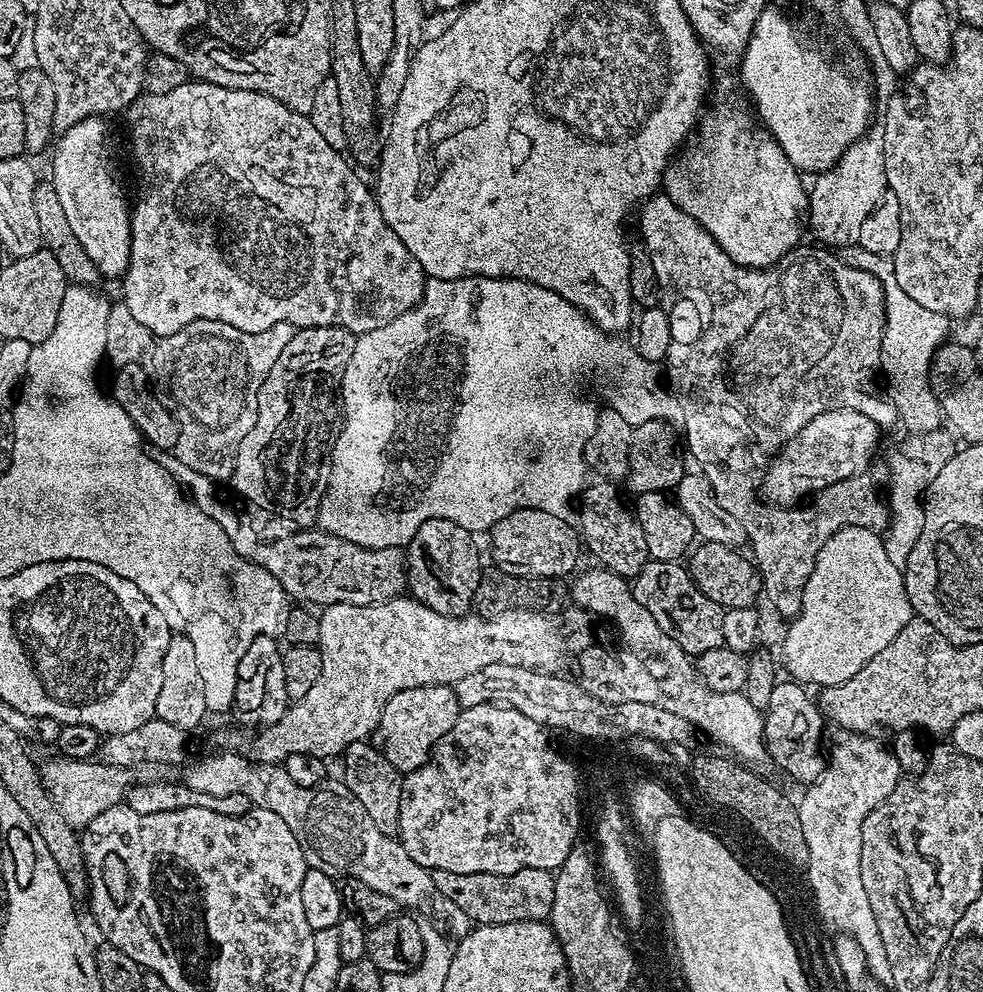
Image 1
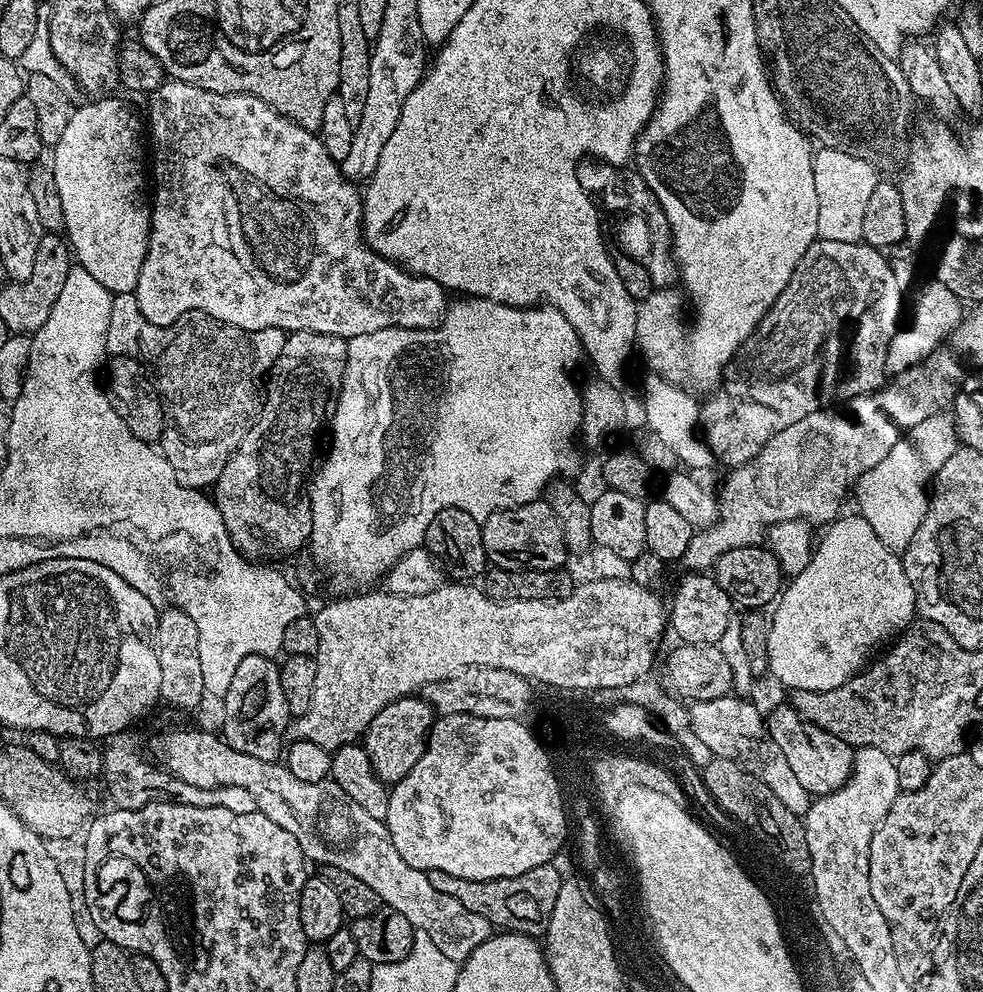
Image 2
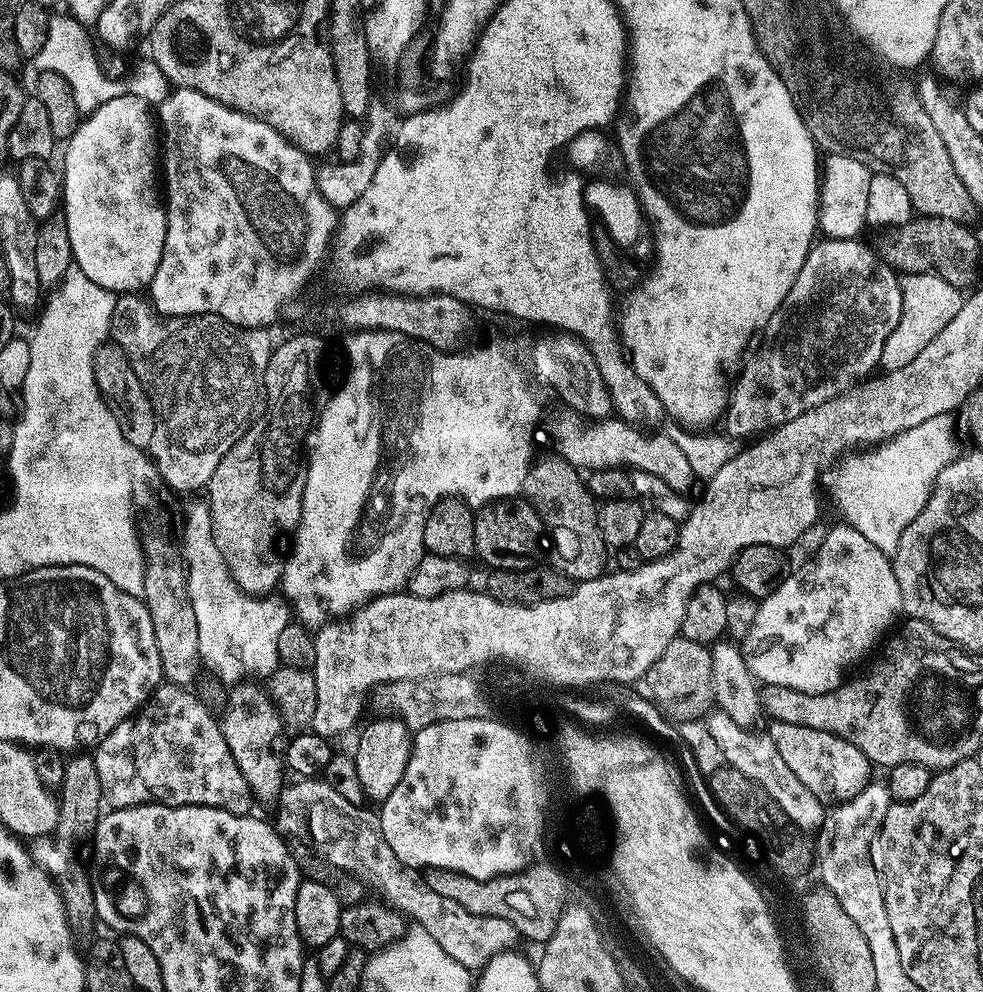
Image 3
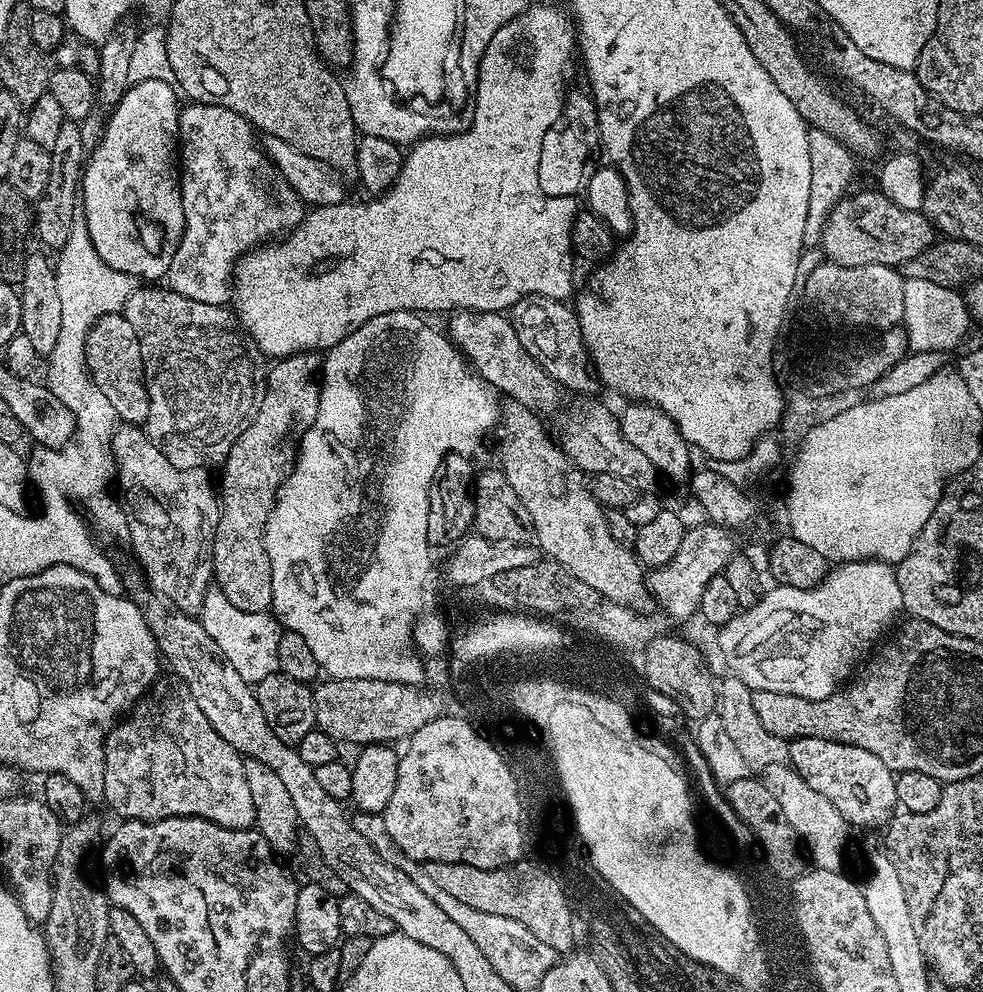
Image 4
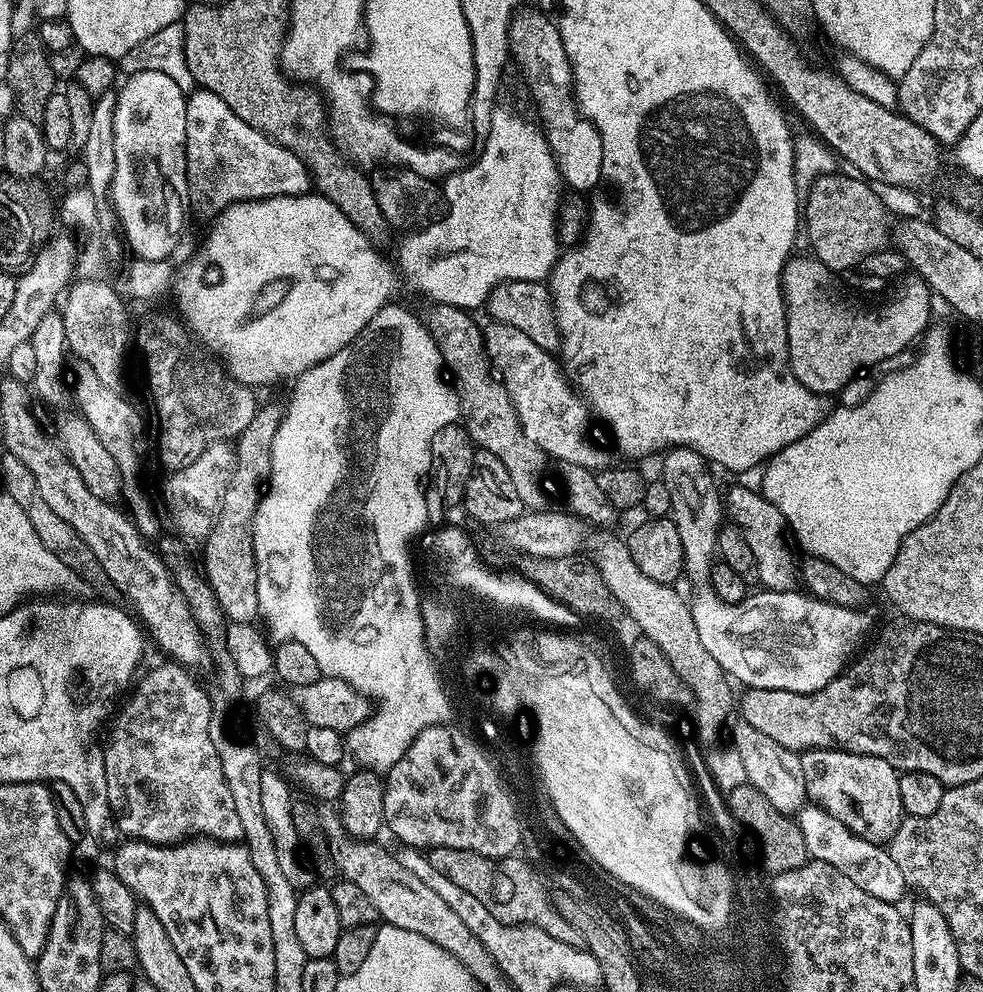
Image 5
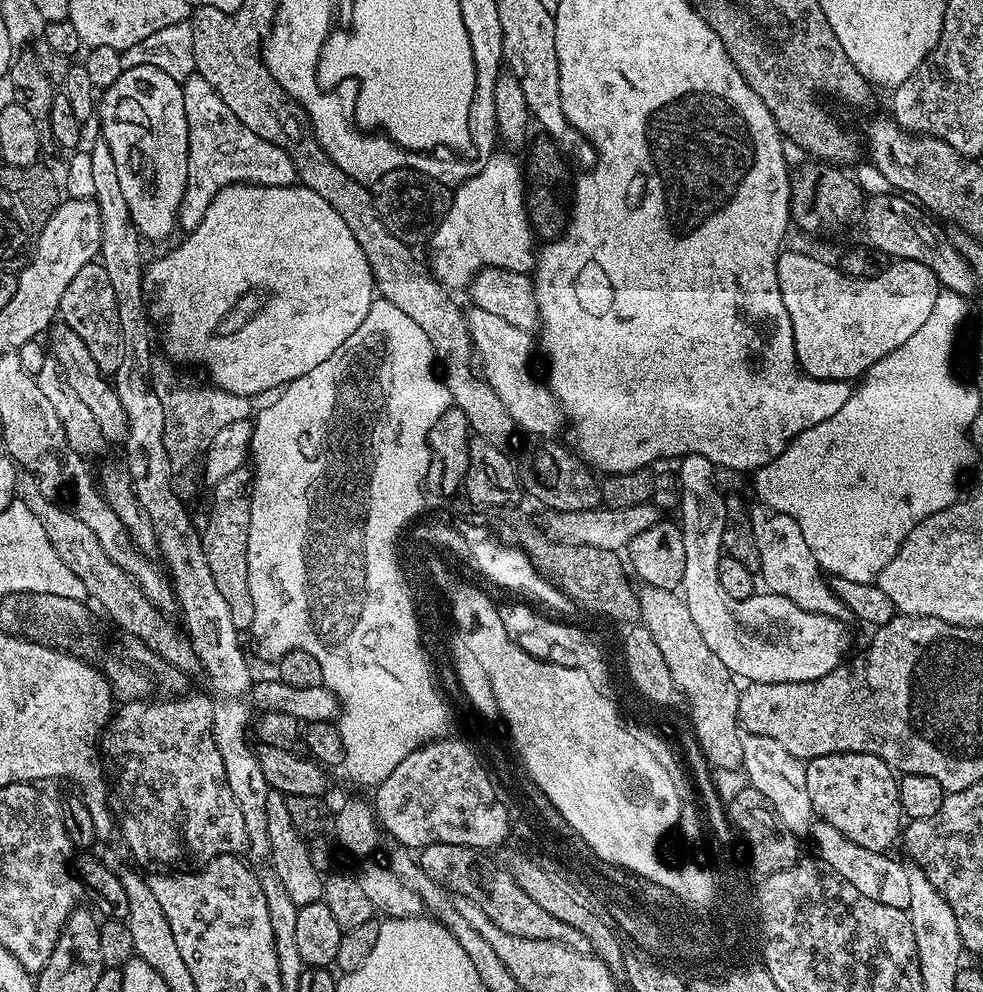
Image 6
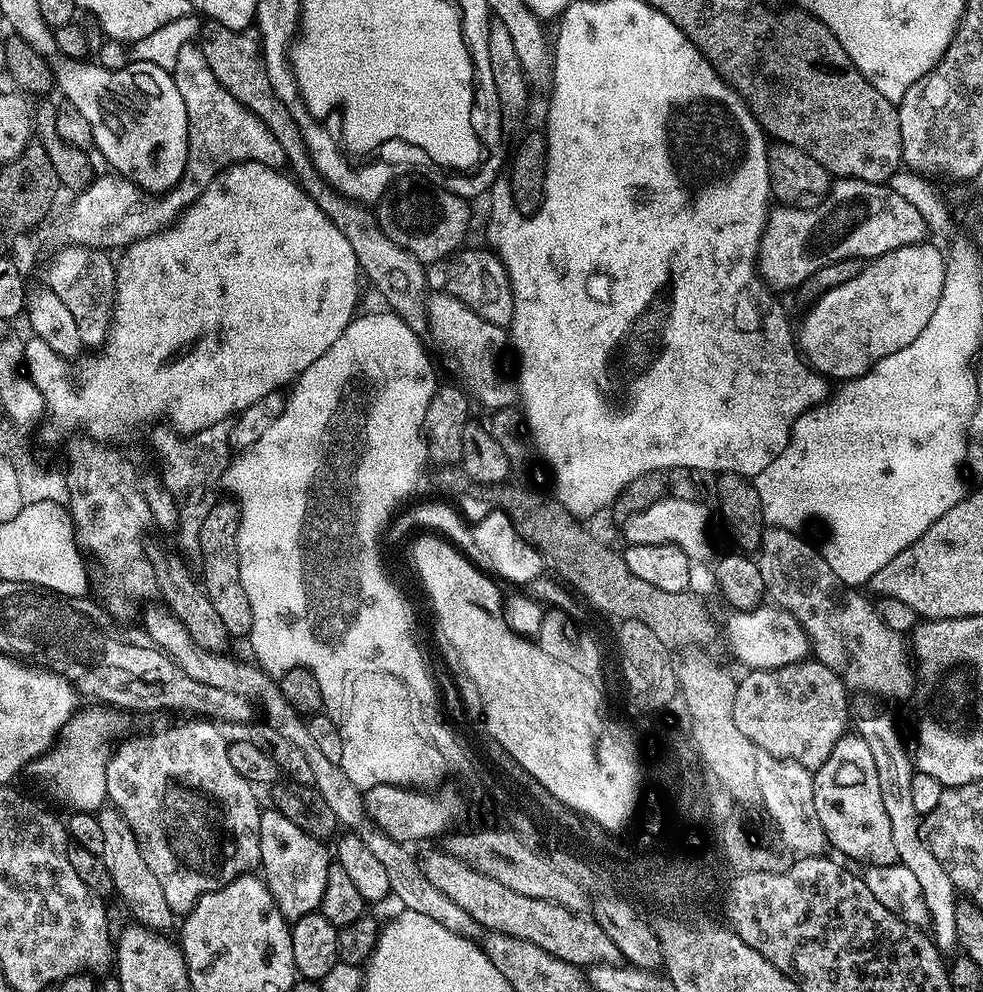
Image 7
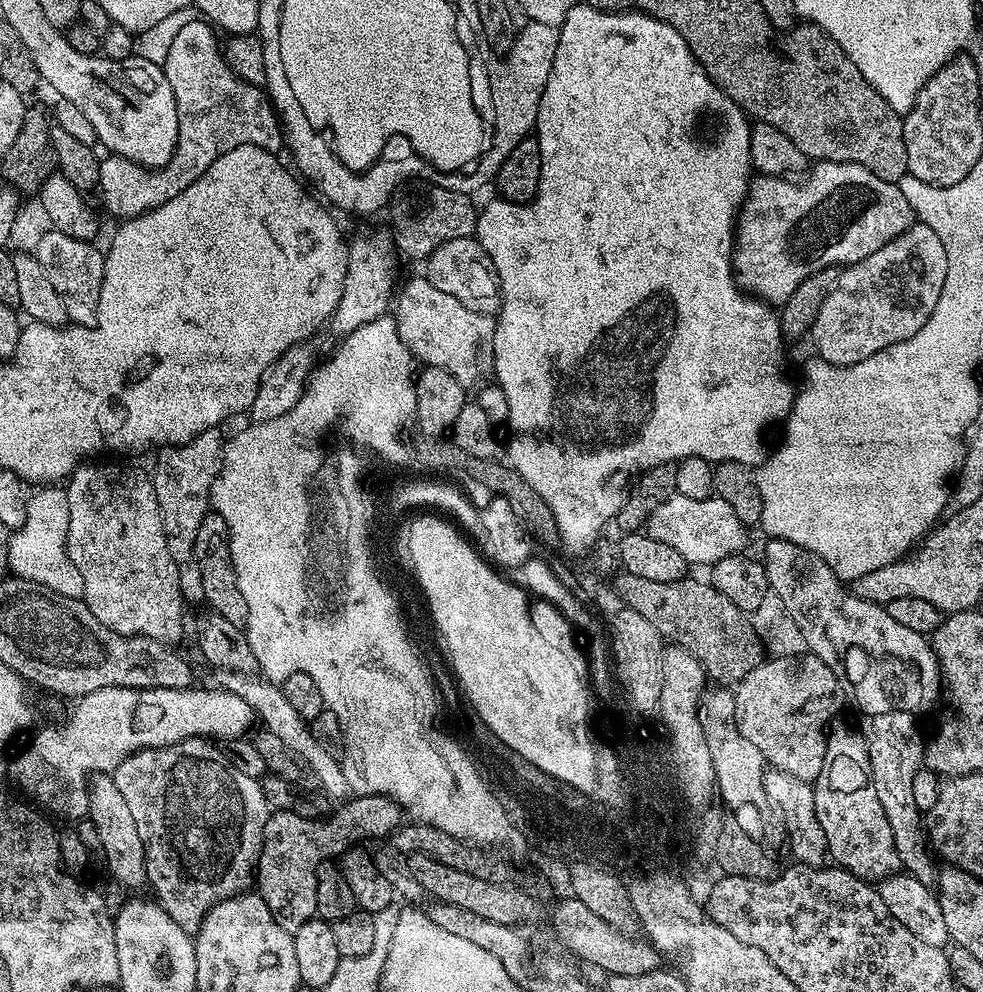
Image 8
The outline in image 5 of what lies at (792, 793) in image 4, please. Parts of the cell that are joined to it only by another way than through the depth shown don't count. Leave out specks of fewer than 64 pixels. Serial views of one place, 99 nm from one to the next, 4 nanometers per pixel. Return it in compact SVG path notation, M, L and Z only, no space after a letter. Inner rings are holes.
M809 803L799 811L798 823L802 830L802 838L806 838L806 850L811 859L834 866L834 870L846 874L846 878L850 878L854 886L866 890L866 894L874 894L874 898L882 902L896 904L903 898L906 885L902 878L902 870L898 870L887 847L866 842L866 838L858 838L858 834L842 826L842 822L834 818L834 814L814 803Z

